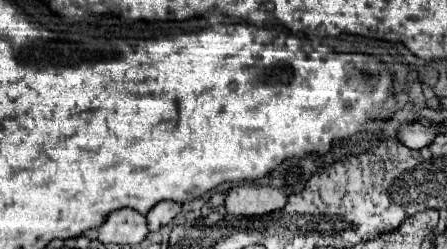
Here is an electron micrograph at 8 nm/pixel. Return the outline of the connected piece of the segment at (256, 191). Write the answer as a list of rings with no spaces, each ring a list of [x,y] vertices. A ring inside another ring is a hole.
[[[235,186],[225,198],[227,214],[241,216],[259,216],[273,210],[279,210],[287,204],[287,194],[273,186]]]

